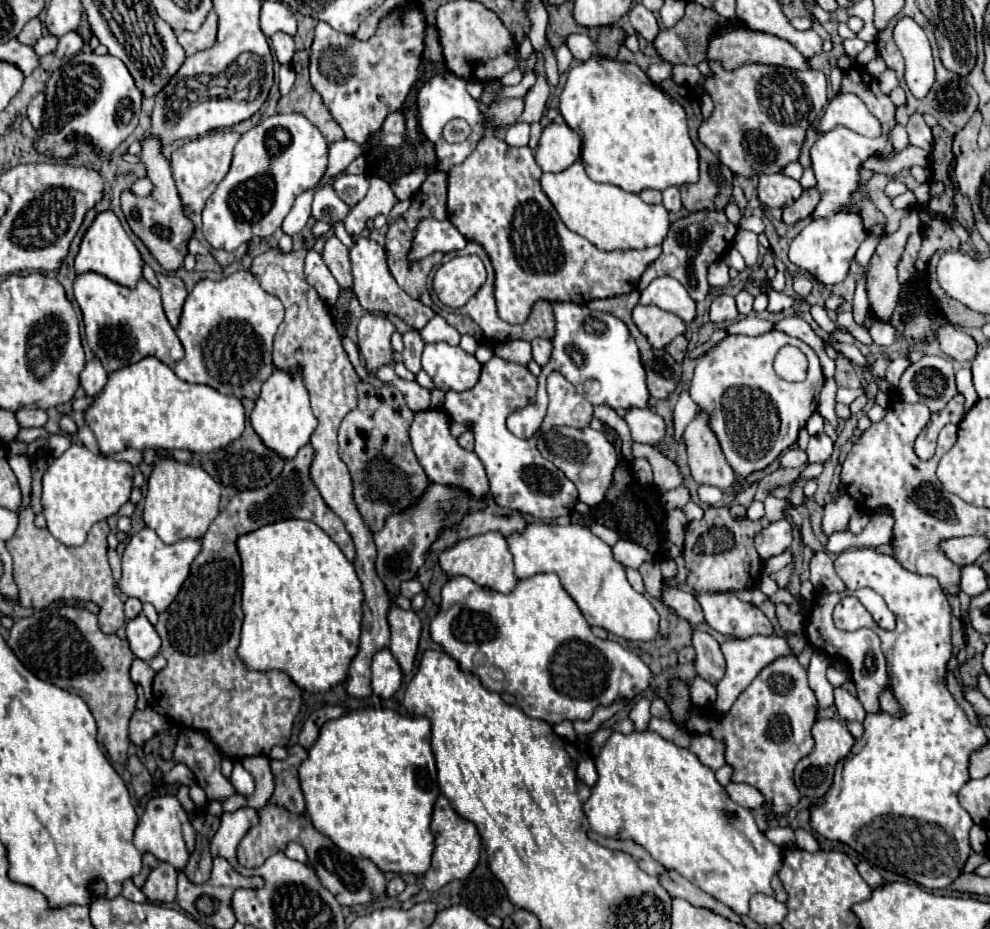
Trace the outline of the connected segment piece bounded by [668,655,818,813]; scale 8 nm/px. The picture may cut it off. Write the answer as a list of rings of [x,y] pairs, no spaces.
[[[780,657],[770,663],[762,673],[740,693],[736,705],[726,715],[716,719],[714,727],[706,731],[706,719],[700,709],[690,703],[690,689],[684,683],[676,683],[670,689],[672,701],[670,711],[674,721],[684,725],[690,733],[714,735],[726,743],[726,763],[734,767],[734,783],[748,783],[762,791],[766,803],[772,805],[772,811],[786,813],[792,805],[798,803],[800,793],[794,785],[794,767],[796,763],[810,755],[814,749],[812,725],[816,723],[816,695],[808,685],[806,669],[792,657]]]

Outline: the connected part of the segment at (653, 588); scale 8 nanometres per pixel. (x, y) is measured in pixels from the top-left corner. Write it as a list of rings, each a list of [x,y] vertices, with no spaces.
[[[644,563],[640,569],[638,569],[644,577],[644,585],[646,585],[646,591],[660,599],[662,601],[662,573],[660,573],[660,565],[658,563]]]

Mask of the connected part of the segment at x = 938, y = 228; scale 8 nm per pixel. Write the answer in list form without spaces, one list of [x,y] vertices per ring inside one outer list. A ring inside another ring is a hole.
[[[918,205],[920,209],[920,219],[922,219],[922,233],[924,233],[924,243],[920,249],[920,259],[916,261],[916,267],[920,271],[926,269],[930,257],[938,251],[938,249],[958,249],[960,247],[960,239],[956,237],[956,233],[952,231],[950,223],[936,219],[926,205]]]

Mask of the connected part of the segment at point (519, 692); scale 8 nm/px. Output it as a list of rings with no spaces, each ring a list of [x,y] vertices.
[[[538,573],[534,577],[520,579],[516,589],[508,595],[480,587],[464,575],[456,575],[442,585],[440,595],[440,611],[430,623],[432,641],[438,643],[462,671],[478,675],[486,689],[514,695],[528,717],[542,719],[546,723],[590,719],[594,707],[610,705],[620,697],[640,697],[654,683],[654,673],[636,653],[624,649],[616,641],[592,635],[576,601],[566,593],[554,573]]]

